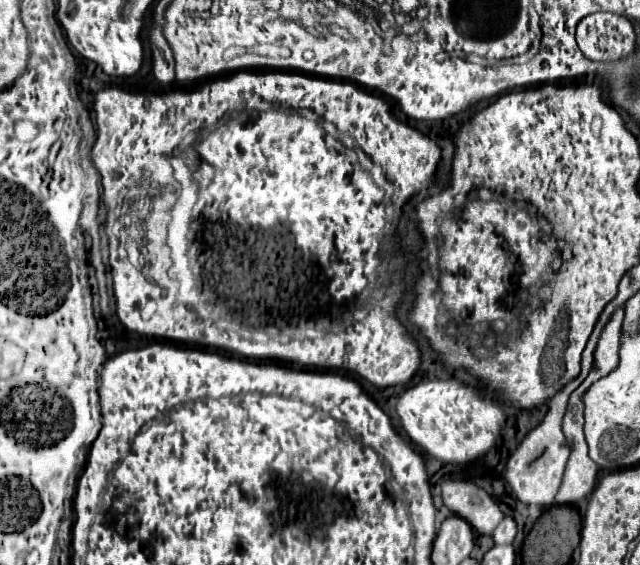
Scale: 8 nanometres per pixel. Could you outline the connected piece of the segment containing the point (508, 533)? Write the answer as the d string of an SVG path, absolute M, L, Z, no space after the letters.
M506 516L500 522L500 526L494 530L494 536L492 538L494 538L496 544L512 544L514 536L516 536L516 522L510 516Z

